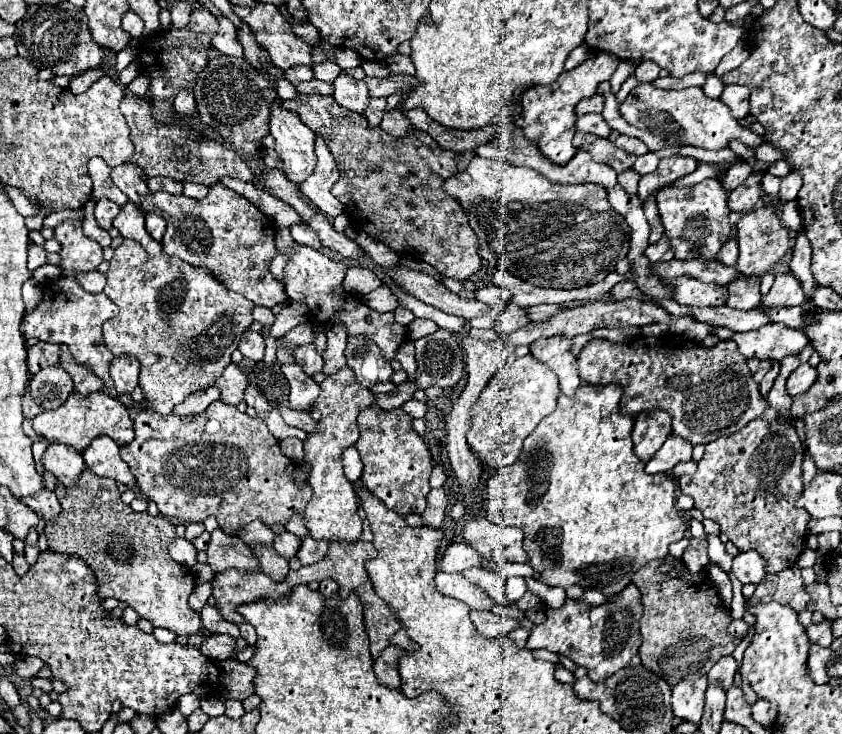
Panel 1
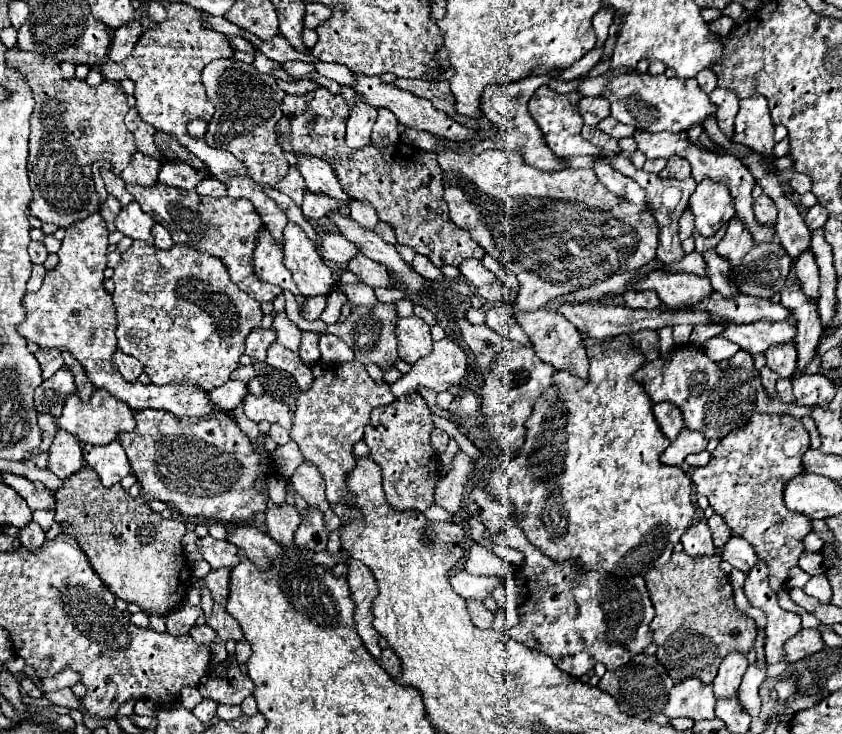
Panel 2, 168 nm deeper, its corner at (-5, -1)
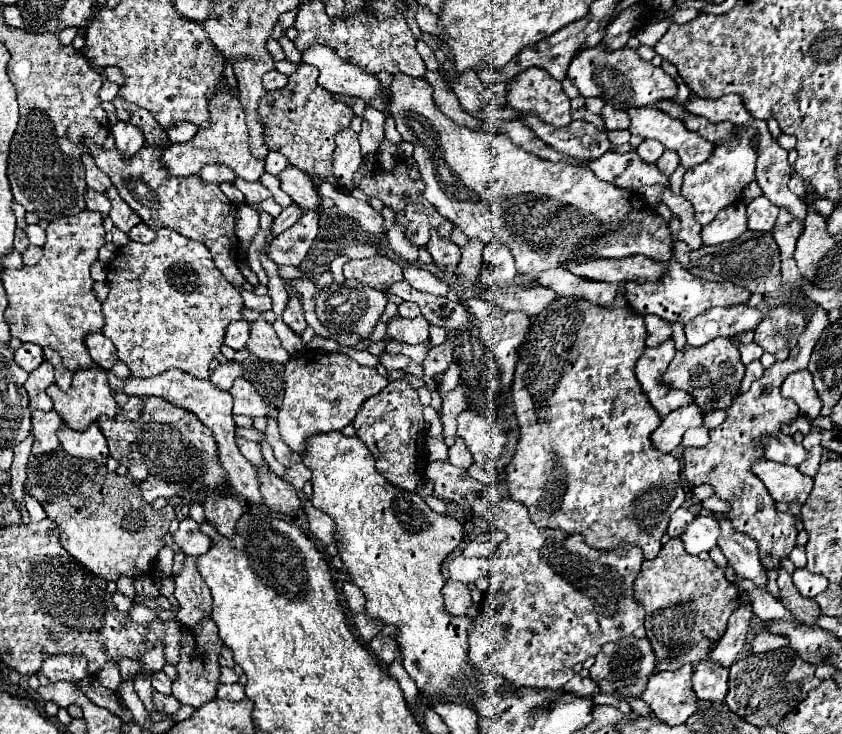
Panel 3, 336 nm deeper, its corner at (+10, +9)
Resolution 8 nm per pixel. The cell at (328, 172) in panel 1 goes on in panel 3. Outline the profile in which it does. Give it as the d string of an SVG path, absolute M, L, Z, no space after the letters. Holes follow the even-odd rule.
M291 203L291 205L285 207L285 209L279 213L279 217L273 221L273 225L271 225L271 227L273 227L273 233L275 233L275 235L283 233L283 231L289 229L291 225L295 225L301 215L303 215L303 209L301 209L297 203Z

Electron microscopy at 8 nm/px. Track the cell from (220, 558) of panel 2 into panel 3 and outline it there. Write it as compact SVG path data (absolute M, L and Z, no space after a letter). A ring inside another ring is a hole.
M185 517L179 525L179 531L173 535L175 543L185 551L185 555L199 557L211 549L211 537L199 531L199 523L191 517Z

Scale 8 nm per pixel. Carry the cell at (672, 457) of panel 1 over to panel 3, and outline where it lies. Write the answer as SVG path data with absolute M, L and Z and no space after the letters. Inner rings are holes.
M695 403L681 407L669 413L661 421L661 425L651 433L651 443L657 451L671 453L681 443L681 437L685 435L685 431L691 427L701 427L701 423L703 423L703 415Z

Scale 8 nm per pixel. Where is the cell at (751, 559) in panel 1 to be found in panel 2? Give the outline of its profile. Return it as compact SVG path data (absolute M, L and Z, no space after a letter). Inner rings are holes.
M730 537L728 543L722 549L718 549L718 555L722 557L722 561L728 561L734 569L740 569L744 573L750 571L758 561L754 549L740 537Z

